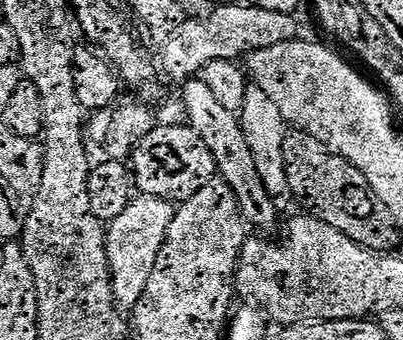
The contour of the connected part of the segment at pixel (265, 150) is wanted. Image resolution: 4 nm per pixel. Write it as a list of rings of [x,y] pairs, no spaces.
[[[249,86],[245,93],[245,103],[238,113],[248,150],[255,162],[256,173],[259,174],[268,195],[272,197],[278,213],[286,219],[294,219],[302,213],[301,203],[292,193],[288,183],[287,171],[284,169],[283,141],[286,136],[286,122],[280,109],[267,97],[263,90]]]

